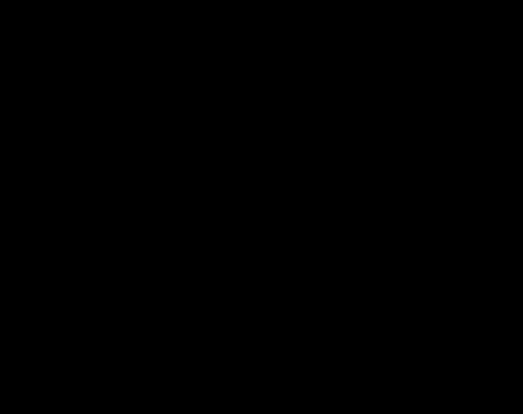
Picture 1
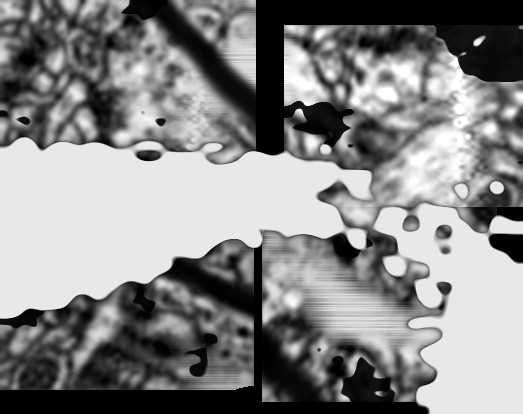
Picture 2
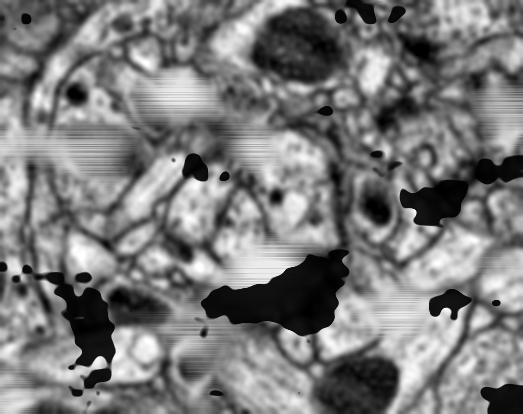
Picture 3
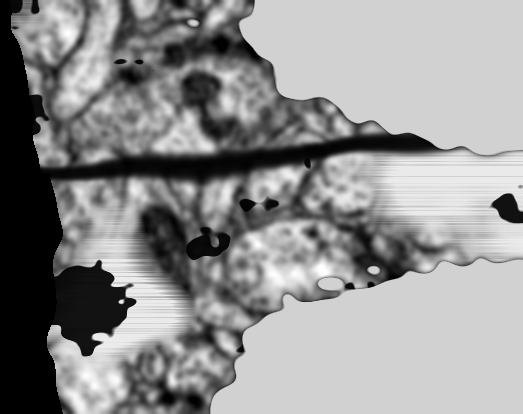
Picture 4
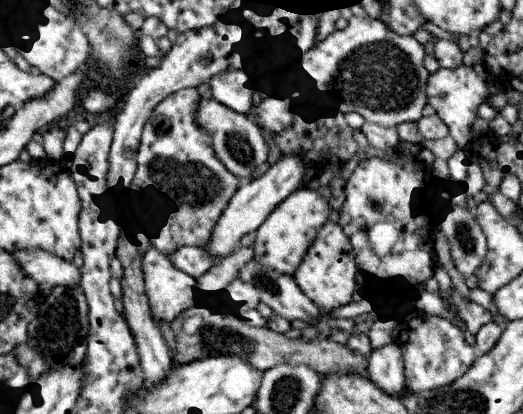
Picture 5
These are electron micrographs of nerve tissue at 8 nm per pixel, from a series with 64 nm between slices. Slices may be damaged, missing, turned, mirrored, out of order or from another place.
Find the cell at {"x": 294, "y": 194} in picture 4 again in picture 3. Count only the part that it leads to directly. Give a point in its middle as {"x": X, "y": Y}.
{"x": 194, "y": 213}

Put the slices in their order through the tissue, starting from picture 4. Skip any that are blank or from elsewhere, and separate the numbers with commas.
4, 2, 5, 3

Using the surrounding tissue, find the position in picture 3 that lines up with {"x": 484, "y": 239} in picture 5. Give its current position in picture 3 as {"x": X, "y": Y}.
{"x": 396, "y": 210}

